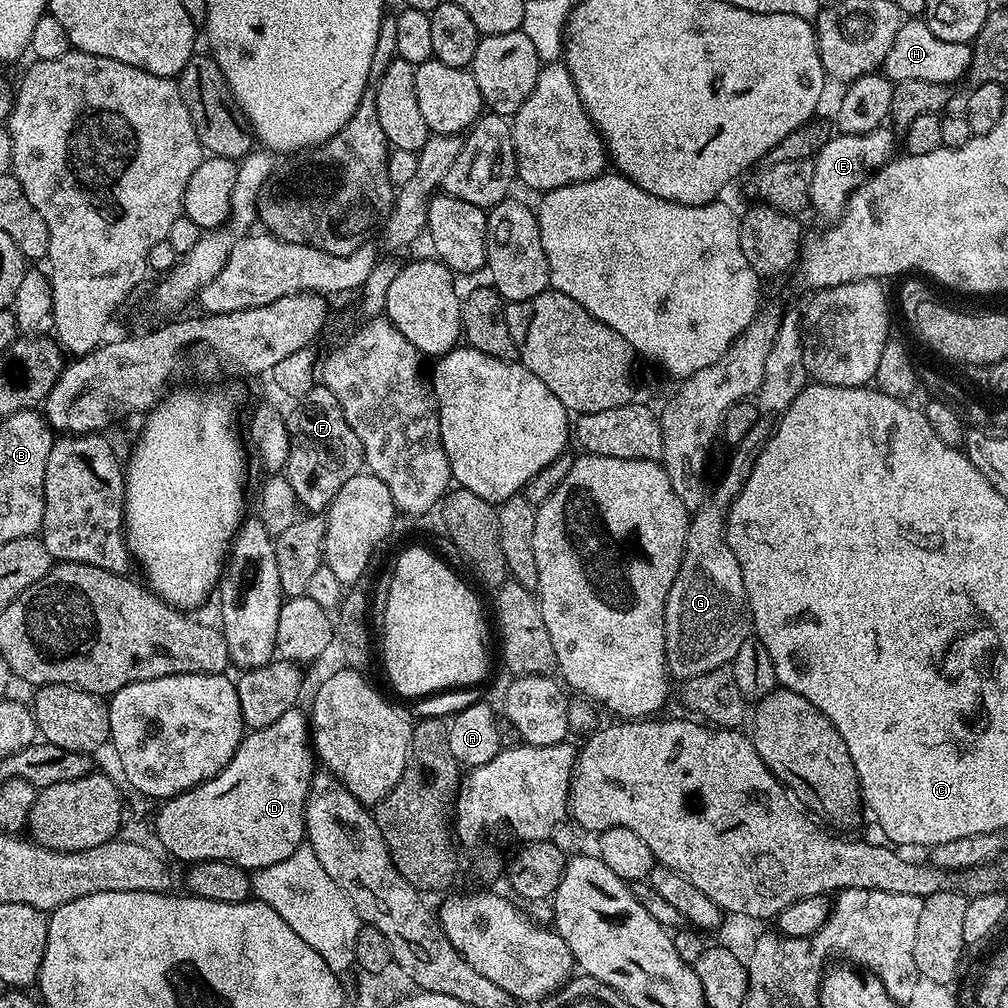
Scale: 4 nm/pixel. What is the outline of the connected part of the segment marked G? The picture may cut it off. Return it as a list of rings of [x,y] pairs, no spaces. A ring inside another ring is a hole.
[[[760,420],[740,440],[736,453],[728,460],[728,469],[716,488],[716,493],[705,499],[701,508],[691,513],[688,522],[688,537],[684,547],[682,566],[674,578],[674,586],[670,586],[670,594],[666,598],[666,610],[664,611],[664,629],[666,630],[666,662],[669,673],[683,682],[694,678],[698,674],[706,674],[715,668],[723,668],[731,665],[738,654],[738,646],[750,638],[750,613],[748,611],[748,595],[742,582],[742,566],[738,566],[738,558],[734,558],[734,550],[730,550],[728,540],[724,536],[724,521],[728,511],[728,505],[746,484],[746,478],[750,476],[750,470],[754,468],[756,455],[762,449],[772,434],[773,421]]]

